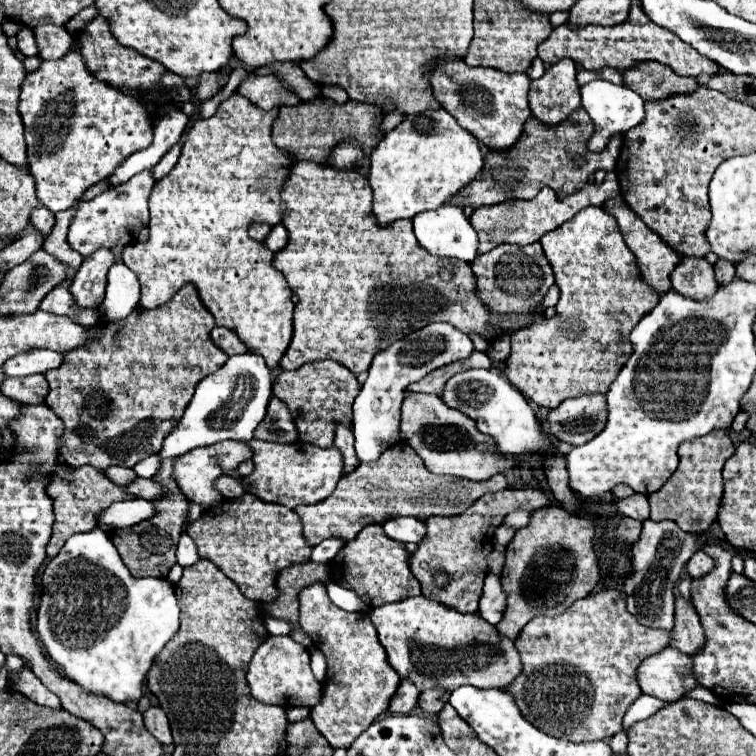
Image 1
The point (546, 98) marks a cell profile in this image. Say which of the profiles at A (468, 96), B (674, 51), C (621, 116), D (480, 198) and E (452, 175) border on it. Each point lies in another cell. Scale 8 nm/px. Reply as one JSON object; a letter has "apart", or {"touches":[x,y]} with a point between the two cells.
{"A":{"touches":[528,98]},"B":{"touches":[567,58]},"C":{"touches":[580,96]},"D":{"touches":[556,124]},"E":"apart"}

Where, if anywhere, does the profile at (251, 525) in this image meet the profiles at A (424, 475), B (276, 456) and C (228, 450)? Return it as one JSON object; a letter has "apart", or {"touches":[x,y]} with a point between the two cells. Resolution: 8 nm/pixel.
{"A":{"touches":[302,528]},"B":{"touches":[270,502]},"C":{"touches":[214,507]}}

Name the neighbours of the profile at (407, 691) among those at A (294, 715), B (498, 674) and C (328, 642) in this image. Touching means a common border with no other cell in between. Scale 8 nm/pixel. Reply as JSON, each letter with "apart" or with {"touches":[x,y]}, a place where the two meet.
{"A":"apart","B":{"touches":[412,684]},"C":{"touches":[392,696]}}

